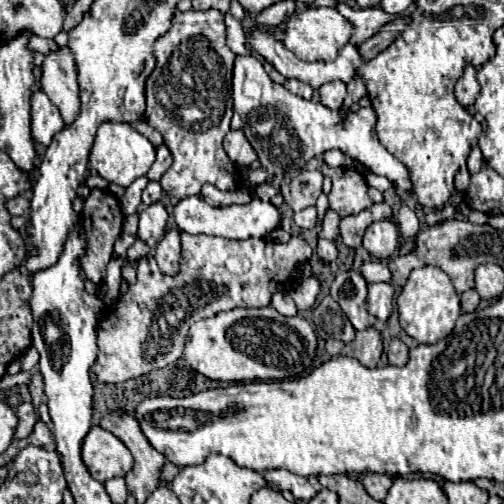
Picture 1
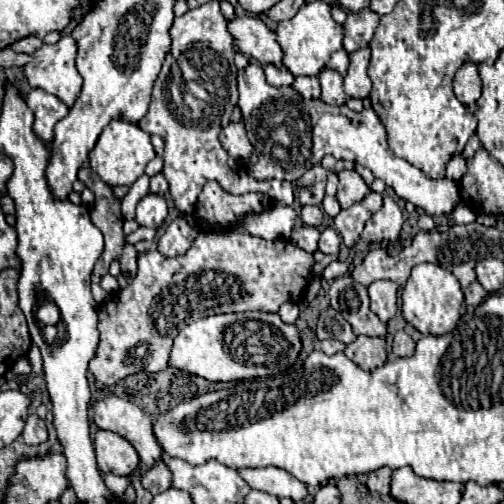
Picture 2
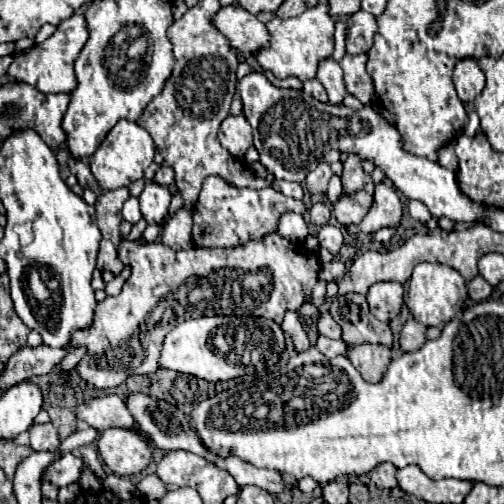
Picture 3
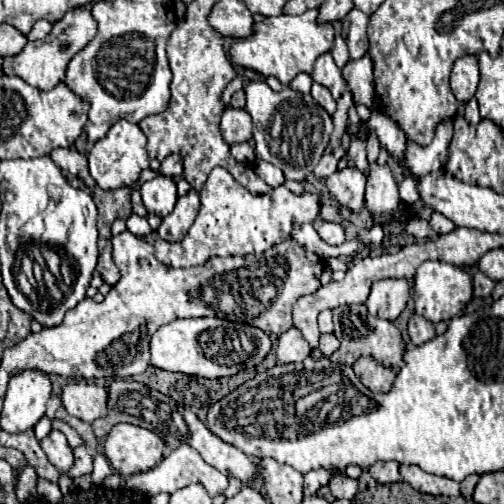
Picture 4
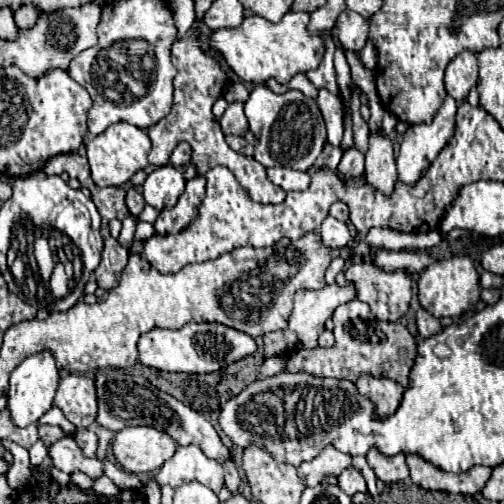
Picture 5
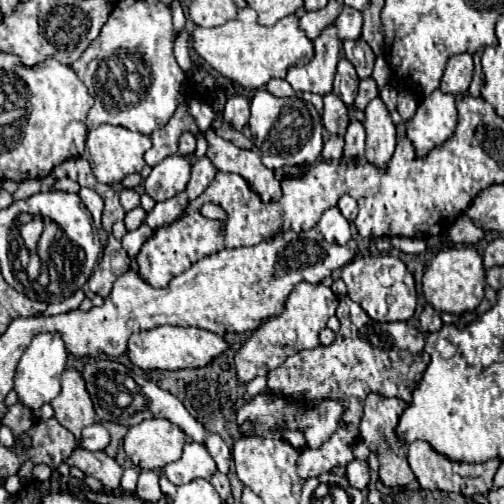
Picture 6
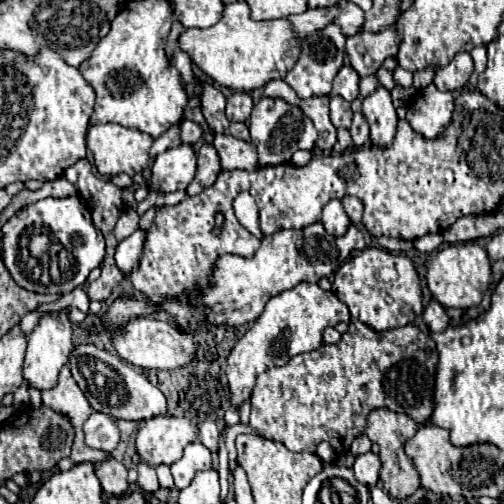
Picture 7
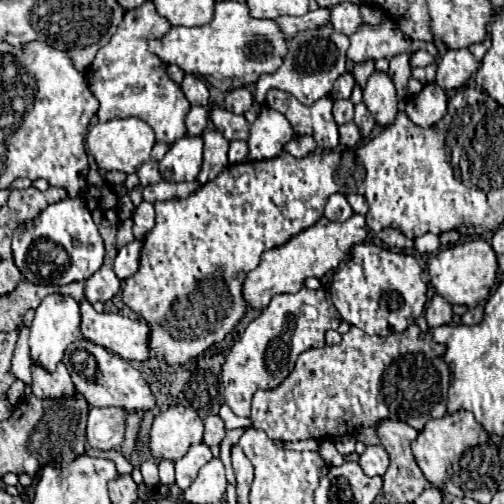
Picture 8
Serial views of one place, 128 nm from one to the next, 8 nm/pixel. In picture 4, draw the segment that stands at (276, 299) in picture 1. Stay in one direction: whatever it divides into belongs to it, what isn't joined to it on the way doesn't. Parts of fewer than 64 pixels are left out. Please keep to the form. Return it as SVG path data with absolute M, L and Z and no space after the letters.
M290 328L286 330L280 340L278 340L278 348L276 348L276 358L280 364L286 362L300 362L310 354L310 346L304 340L304 336L300 334L298 328Z

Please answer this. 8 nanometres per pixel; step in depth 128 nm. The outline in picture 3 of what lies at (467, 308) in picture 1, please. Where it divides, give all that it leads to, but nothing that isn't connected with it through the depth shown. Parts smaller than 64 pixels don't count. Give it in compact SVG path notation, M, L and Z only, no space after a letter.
M476 276L470 284L468 284L468 296L470 300L474 302L482 302L482 300L488 300L490 294L492 294L492 286L482 278L482 276Z

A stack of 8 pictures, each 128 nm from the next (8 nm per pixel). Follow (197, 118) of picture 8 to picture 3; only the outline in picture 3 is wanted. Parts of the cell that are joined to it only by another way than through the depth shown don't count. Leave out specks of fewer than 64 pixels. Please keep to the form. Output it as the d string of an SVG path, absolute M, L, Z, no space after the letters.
M160 166L160 170L158 170L156 176L154 176L154 182L156 182L156 184L162 184L162 186L170 186L170 184L174 182L174 172L172 172L172 168Z

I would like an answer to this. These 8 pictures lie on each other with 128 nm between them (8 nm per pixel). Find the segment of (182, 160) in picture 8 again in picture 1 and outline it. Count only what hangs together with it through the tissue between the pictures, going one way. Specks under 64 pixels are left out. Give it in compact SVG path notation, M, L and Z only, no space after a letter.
M160 202L150 204L140 212L140 224L138 224L138 238L146 242L150 248L154 248L162 236L166 234L166 220L168 214Z

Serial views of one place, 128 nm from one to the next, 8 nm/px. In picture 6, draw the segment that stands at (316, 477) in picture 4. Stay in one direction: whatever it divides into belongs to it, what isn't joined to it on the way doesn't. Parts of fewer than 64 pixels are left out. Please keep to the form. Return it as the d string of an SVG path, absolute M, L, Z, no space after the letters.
M342 298L336 310L340 320L340 330L336 332L336 340L330 346L316 346L312 350L300 350L298 354L290 356L282 366L268 372L268 390L290 396L302 398L310 406L320 402L322 398L338 398L346 406L344 414L344 428L338 428L328 442L324 442L318 450L308 450L304 446L302 432L284 432L284 440L298 448L302 454L298 464L298 474L308 480L316 478L324 472L330 472L336 466L346 466L352 456L352 446L358 442L358 422L362 418L364 396L368 392L380 392L382 396L396 396L402 398L406 404L410 402L412 388L416 388L424 368L428 366L428 354L424 352L424 336L406 322L388 322L380 324L372 320L360 304L352 302L350 298Z

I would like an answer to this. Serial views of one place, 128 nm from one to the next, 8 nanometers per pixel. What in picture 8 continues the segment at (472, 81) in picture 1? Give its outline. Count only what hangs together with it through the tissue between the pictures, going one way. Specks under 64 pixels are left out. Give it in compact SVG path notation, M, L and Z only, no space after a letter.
M448 50L436 70L436 84L444 90L458 90L466 84L466 80L472 76L472 72L478 70L476 58L470 54L470 50Z

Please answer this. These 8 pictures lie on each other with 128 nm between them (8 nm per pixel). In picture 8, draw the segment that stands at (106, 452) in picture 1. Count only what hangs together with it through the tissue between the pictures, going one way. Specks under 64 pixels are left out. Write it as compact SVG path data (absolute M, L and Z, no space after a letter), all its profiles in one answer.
M174 406L160 412L150 428L148 448L158 460L176 462L186 454L192 444L200 444L204 434L204 424L194 408Z

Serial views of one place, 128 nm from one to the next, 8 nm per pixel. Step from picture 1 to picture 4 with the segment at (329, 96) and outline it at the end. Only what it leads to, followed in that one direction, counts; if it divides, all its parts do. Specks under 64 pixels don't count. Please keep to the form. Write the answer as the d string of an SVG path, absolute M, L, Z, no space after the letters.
M330 52L322 54L322 56L316 60L314 72L312 72L312 80L318 82L318 84L322 84L322 86L326 86L326 88L332 92L334 100L340 100L340 96L342 96L342 94L346 92L346 88L348 88L348 86L344 84L344 78L342 78L342 74L340 74L340 68L334 64Z

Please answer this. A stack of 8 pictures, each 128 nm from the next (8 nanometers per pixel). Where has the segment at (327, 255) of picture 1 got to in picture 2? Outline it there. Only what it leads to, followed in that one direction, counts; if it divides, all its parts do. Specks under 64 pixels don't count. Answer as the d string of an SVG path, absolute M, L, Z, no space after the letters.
M326 228L320 236L320 242L318 242L318 250L324 252L324 254L338 254L338 248L340 248L340 236L336 230L332 228Z

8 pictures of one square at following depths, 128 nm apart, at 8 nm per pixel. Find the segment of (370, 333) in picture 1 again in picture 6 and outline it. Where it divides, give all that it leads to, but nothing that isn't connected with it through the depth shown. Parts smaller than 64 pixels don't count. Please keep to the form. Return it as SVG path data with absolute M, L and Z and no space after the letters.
M370 392L364 400L364 416L360 422L360 438L368 446L368 450L378 456L380 480L384 486L388 486L392 490L404 488L414 480L414 474L406 462L406 444L398 442L396 434L394 434L396 424L400 420L400 414L404 412L404 408L406 408L406 402L400 398L384 398L376 392Z

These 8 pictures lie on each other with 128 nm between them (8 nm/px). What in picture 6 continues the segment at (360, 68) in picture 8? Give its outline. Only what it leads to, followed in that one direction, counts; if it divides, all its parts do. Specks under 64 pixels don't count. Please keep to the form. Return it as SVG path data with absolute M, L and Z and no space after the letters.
M372 78L368 80L360 80L360 90L358 90L358 96L356 96L356 102L354 102L354 108L356 110L364 110L366 104L378 96L378 88L376 88L376 82Z

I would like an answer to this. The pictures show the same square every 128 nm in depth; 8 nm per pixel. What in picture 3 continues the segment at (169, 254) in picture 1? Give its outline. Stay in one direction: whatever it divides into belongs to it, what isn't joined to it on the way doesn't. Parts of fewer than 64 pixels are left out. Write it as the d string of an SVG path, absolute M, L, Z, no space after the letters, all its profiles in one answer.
M180 208L164 226L162 244L172 250L188 250L192 248L192 212Z

